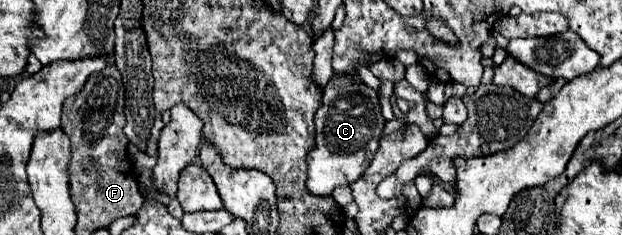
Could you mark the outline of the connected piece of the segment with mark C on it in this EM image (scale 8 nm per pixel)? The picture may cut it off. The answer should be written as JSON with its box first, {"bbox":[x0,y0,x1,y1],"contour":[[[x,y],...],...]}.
{"bbox":[307,75,383,197],"contour":[[[333,75],[323,89],[323,105],[315,111],[315,147],[307,153],[307,191],[329,197],[335,187],[359,179],[379,147],[383,125],[379,95],[367,85],[351,85],[349,77]]]}

